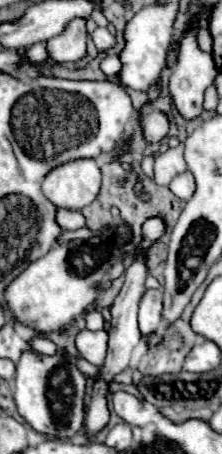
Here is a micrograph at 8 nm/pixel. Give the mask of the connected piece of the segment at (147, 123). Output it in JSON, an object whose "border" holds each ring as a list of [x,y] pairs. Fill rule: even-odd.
{"border":[[[151,110],[149,114],[143,116],[141,126],[143,126],[143,136],[145,136],[145,140],[151,142],[151,144],[157,144],[157,142],[161,142],[161,140],[167,136],[167,132],[169,132],[169,118],[167,118],[161,110]]]}

